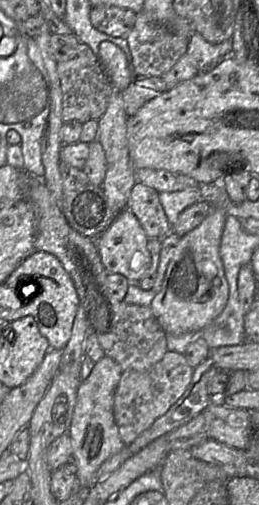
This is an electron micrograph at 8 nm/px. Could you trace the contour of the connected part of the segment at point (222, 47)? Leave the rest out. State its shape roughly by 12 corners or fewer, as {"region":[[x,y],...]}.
{"region":[[195,32],[187,53],[198,72],[233,59],[232,40],[212,44]]}

